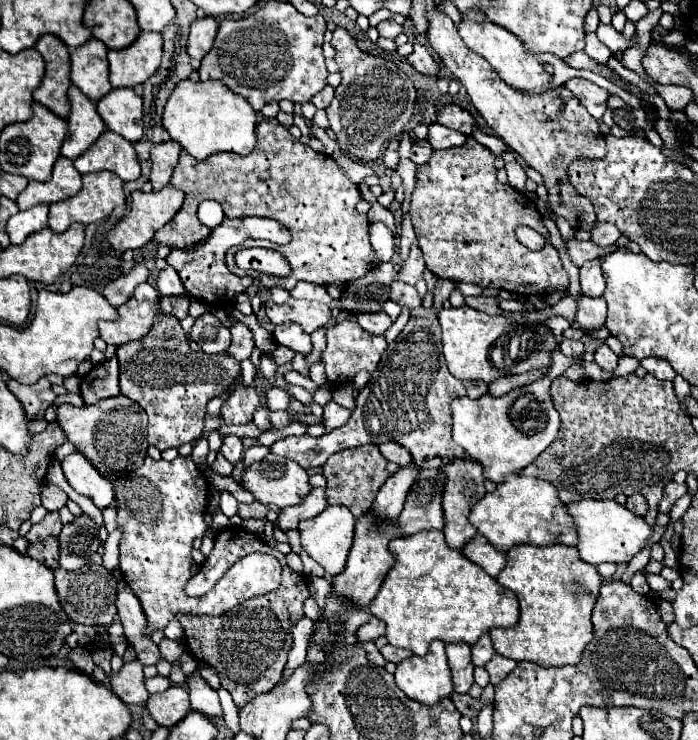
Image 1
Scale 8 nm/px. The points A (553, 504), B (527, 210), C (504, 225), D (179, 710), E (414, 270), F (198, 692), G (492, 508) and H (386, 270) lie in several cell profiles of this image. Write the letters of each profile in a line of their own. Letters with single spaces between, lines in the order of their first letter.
A G
B C
D
E
F
H

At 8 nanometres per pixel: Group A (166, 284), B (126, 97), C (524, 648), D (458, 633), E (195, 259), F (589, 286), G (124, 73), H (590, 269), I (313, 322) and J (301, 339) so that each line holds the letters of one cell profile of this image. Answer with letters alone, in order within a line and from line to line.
A
B
C
D
E
F H
G
I
J

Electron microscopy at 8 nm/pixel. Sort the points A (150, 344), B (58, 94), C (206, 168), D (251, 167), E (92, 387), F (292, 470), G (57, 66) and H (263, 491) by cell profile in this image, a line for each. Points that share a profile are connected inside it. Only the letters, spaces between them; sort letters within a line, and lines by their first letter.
A
B G
C D
E
F H

